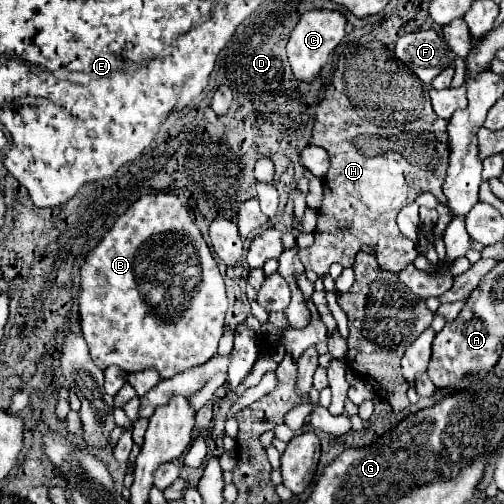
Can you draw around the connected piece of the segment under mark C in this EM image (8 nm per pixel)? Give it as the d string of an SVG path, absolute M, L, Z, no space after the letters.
M310 10L310 12L304 12L300 16L300 22L292 30L288 46L286 46L288 60L290 60L290 66L292 66L292 72L294 72L296 80L300 80L300 82L314 82L318 78L320 70L328 64L330 54L342 42L344 34L346 34L344 28L346 28L346 18L344 18L342 12Z

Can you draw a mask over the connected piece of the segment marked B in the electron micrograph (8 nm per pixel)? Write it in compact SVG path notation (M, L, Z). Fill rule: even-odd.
M156 194L136 200L88 254L80 274L80 328L98 368L106 370L112 364L126 372L154 368L160 378L172 378L216 354L228 308L224 282L200 230L176 196Z

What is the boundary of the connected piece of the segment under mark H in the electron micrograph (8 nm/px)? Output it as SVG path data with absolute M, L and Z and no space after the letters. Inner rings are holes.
M380 40L352 42L336 50L336 68L326 88L324 100L316 110L316 122L312 130L312 144L320 146L330 156L330 170L324 178L324 202L318 212L318 226L314 232L314 244L306 250L298 250L300 262L306 270L314 270L320 278L328 274L334 262L350 268L356 252L362 244L376 248L376 260L382 270L400 274L400 270L412 264L418 256L414 242L410 242L396 224L396 214L408 206L422 192L434 192L442 200L442 182L448 168L448 122L438 118L428 102L416 108L416 78L414 72L404 66L392 48Z

